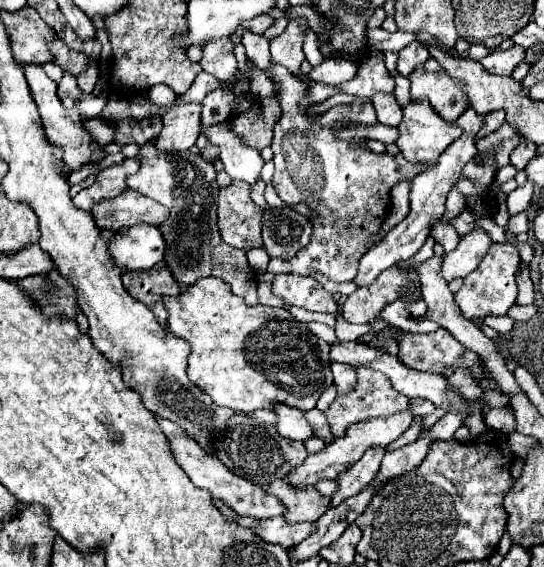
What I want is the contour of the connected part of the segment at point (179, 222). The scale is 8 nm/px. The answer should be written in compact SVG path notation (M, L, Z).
M143 145L141 151L141 169L135 175L127 177L127 187L133 191L139 191L141 195L161 203L163 207L169 209L169 217L165 219L165 223L161 223L161 233L165 239L165 263L171 271L171 275L175 277L177 283L181 285L193 285L197 279L201 277L219 277L223 279L227 285L231 285L233 293L243 297L247 305L257 305L257 283L249 283L253 279L253 269L247 263L245 251L235 249L231 245L227 245L217 229L217 195L219 195L219 185L215 183L215 167L213 163L205 161L201 155L191 155L189 151L179 153L179 155L165 155L157 153L155 145Z

